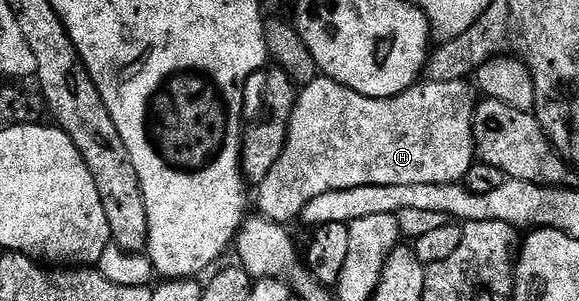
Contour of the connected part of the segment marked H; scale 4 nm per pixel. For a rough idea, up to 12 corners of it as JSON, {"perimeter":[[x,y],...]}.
{"perimeter":[[475,92],[297,93],[255,208],[285,226],[333,190],[464,181]]}

